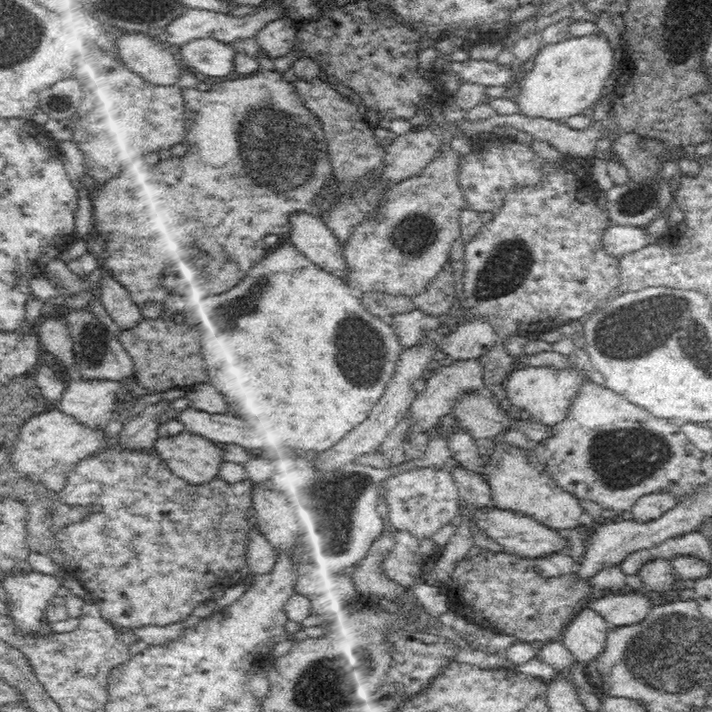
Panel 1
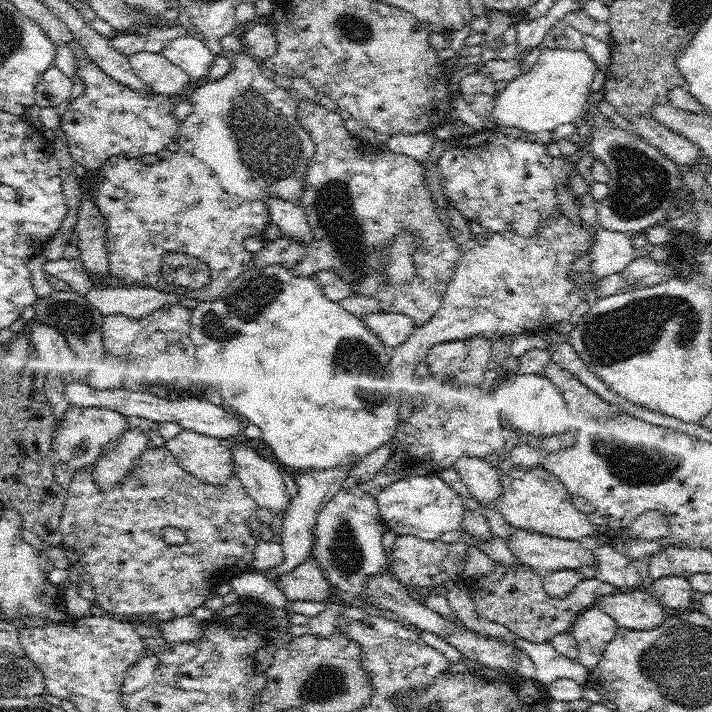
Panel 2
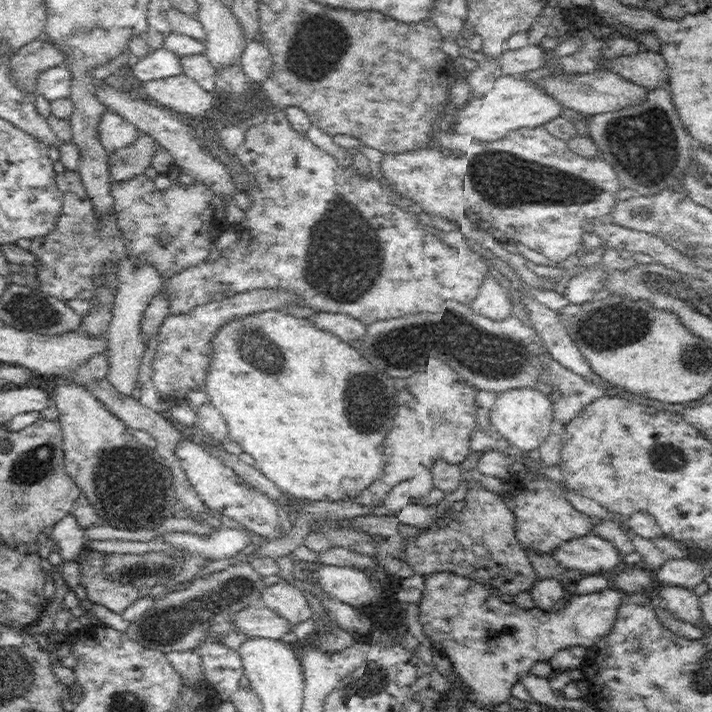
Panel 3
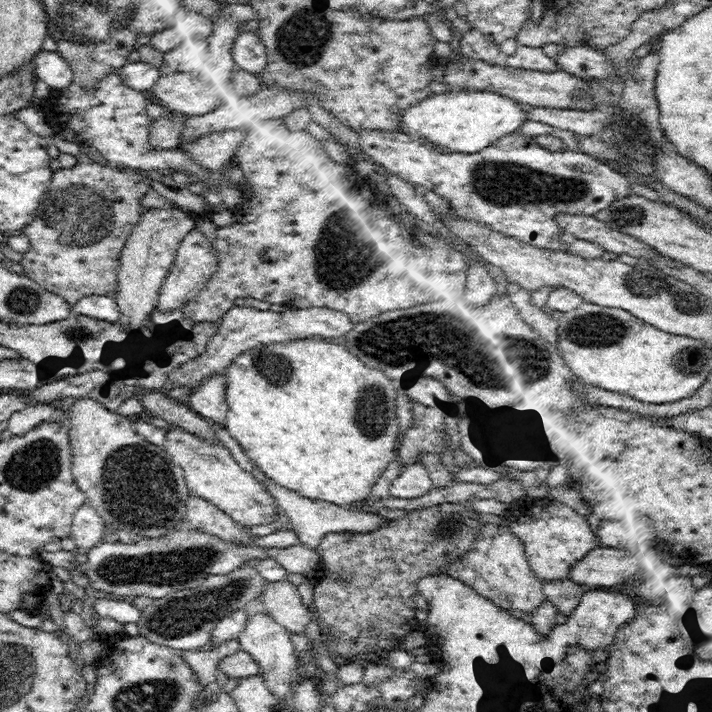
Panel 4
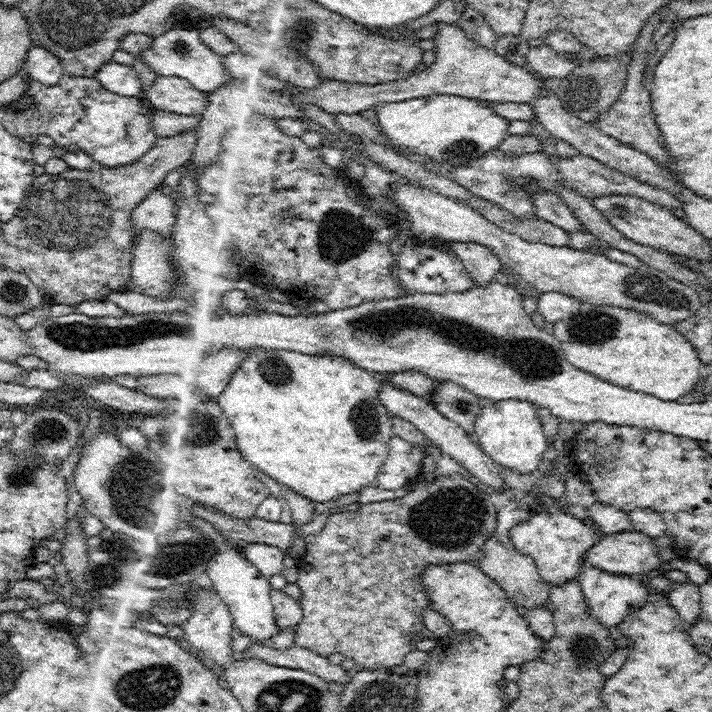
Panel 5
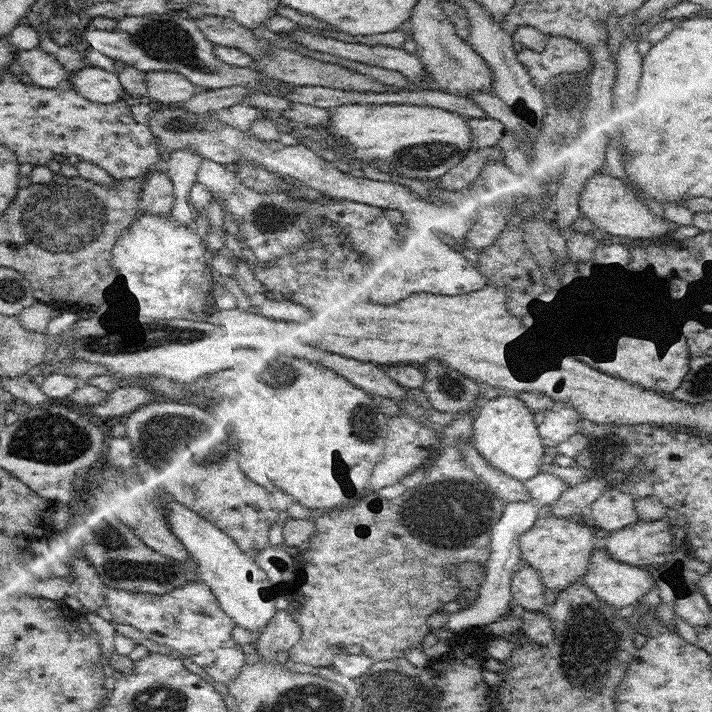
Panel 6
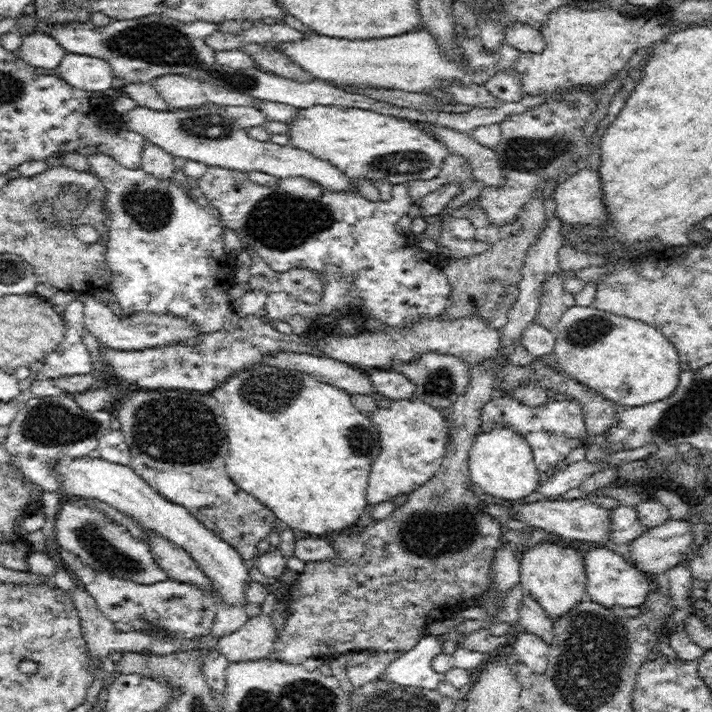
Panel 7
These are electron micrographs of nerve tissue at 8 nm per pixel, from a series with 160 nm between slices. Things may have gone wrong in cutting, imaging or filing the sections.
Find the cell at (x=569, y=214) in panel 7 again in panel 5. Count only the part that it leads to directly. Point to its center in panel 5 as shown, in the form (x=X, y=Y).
(x=648, y=225)

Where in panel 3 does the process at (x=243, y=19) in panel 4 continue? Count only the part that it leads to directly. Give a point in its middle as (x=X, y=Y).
(x=226, y=41)

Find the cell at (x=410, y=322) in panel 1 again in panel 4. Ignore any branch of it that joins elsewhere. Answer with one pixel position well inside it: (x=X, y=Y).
(x=243, y=329)

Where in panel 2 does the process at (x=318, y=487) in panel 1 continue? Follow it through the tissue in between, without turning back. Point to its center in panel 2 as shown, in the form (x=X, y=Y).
(x=350, y=533)

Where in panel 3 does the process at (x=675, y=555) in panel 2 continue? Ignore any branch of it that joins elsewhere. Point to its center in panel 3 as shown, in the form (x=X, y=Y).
(x=686, y=573)

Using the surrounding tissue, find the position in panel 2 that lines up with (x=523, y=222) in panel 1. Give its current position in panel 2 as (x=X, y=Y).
(x=518, y=227)

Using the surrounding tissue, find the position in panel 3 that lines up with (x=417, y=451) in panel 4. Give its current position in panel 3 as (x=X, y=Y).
(x=411, y=453)

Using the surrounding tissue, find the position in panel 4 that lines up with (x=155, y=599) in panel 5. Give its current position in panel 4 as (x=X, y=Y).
(x=158, y=610)

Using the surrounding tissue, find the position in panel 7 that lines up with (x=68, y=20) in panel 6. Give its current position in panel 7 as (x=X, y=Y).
(x=70, y=8)

